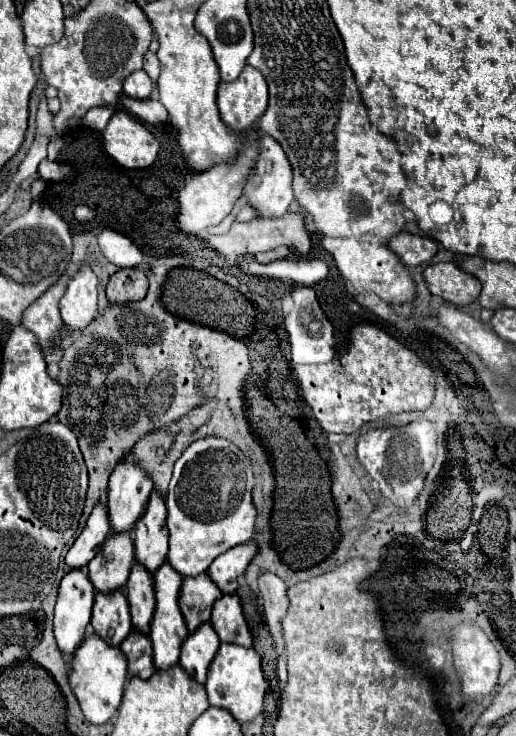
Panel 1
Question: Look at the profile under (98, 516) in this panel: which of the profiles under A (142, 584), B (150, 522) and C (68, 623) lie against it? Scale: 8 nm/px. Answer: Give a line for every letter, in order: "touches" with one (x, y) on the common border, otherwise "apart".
A: apart
B: apart
C: touches (78, 567)

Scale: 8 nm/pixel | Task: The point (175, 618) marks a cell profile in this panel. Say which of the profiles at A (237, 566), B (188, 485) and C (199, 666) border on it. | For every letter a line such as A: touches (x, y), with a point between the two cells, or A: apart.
A: apart
B: touches (174, 568)
C: touches (181, 647)

